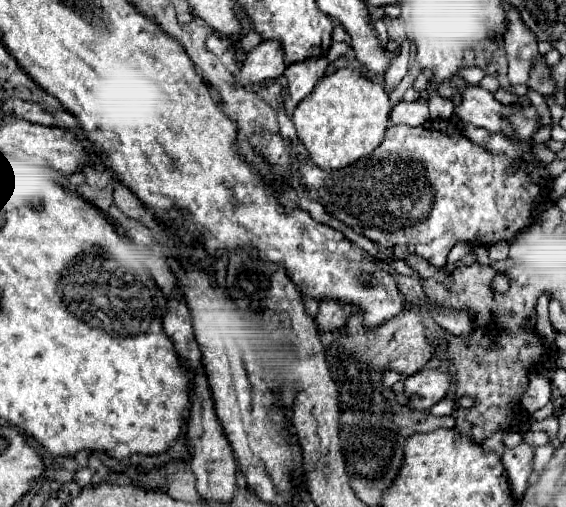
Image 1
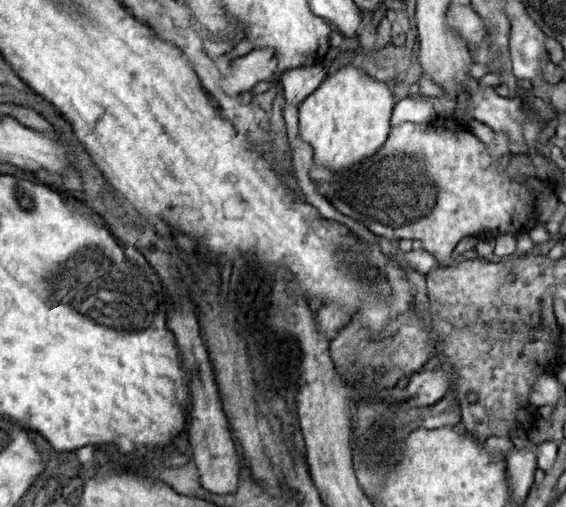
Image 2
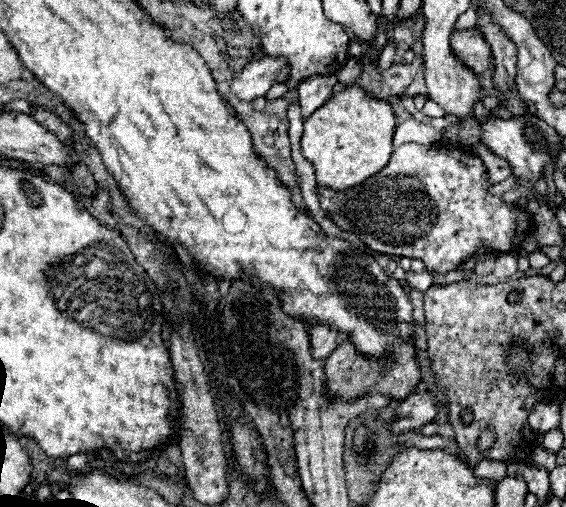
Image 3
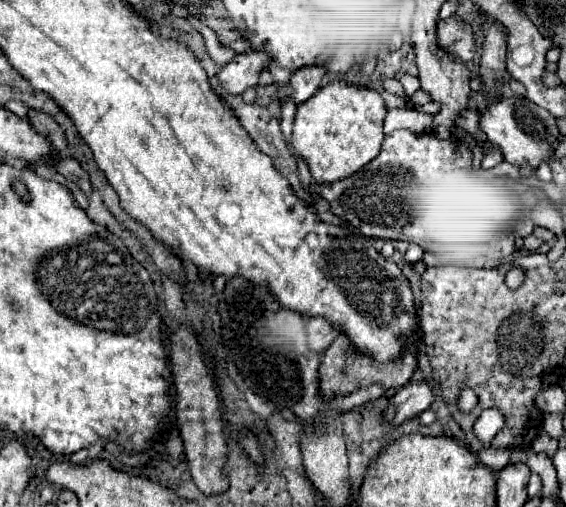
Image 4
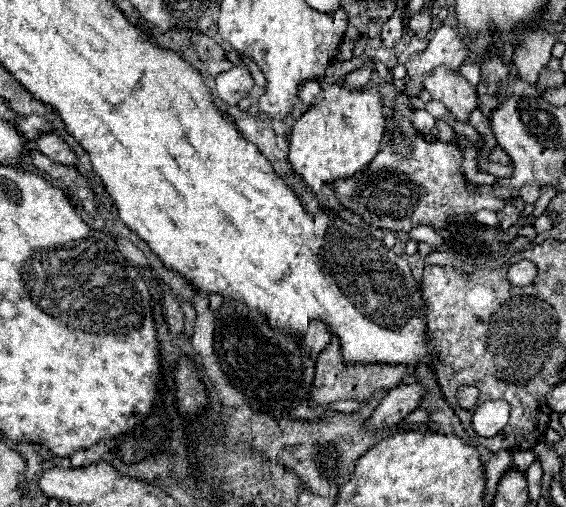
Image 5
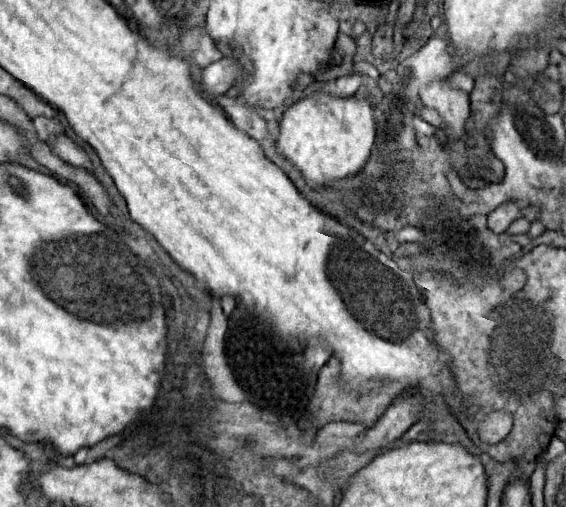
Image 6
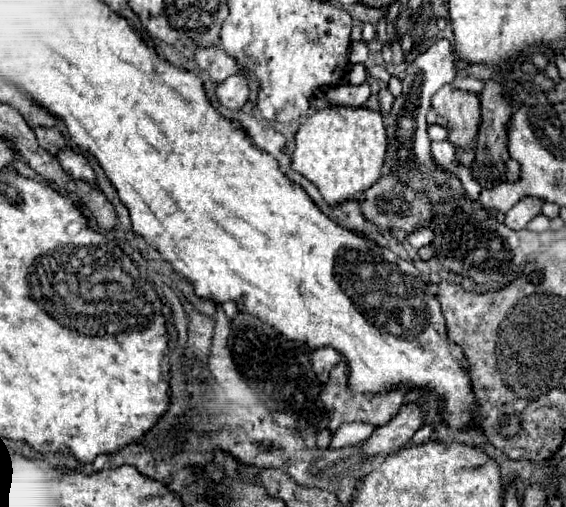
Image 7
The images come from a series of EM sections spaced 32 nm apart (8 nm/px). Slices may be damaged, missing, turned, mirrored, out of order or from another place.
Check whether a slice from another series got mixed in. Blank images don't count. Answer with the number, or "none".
none

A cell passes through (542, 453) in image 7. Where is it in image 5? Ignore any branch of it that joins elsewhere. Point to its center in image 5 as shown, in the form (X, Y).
(514, 343)

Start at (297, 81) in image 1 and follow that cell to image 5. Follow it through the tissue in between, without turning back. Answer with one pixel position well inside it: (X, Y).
(308, 92)

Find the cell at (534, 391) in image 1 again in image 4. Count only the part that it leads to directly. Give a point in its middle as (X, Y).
(551, 400)

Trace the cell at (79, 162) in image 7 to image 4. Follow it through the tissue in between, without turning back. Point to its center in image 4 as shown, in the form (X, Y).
(45, 123)

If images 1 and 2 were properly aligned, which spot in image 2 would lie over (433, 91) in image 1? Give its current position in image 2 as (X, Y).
(438, 86)

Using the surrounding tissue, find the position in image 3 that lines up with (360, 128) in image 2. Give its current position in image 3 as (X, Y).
(363, 146)

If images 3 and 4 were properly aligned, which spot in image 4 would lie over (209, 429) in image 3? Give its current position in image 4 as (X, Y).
(211, 421)

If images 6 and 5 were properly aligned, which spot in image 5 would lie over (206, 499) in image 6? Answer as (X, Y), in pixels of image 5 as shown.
(209, 504)

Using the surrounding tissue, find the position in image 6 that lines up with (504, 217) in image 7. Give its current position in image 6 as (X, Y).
(486, 218)

